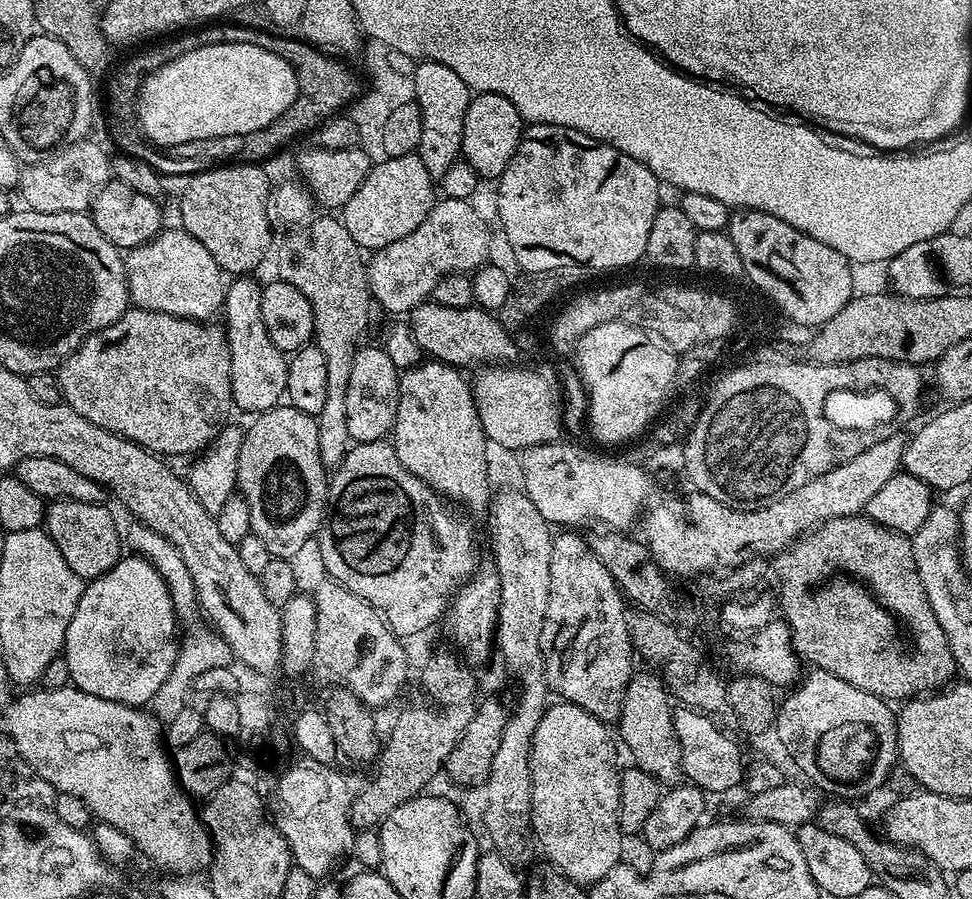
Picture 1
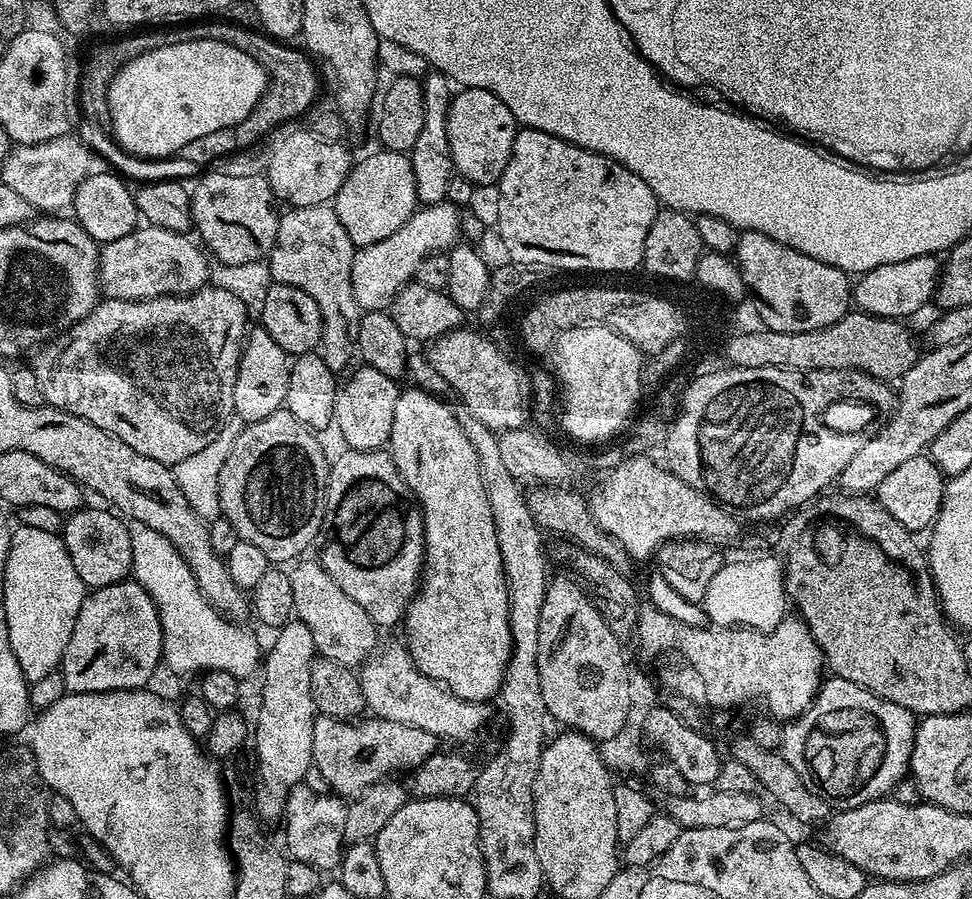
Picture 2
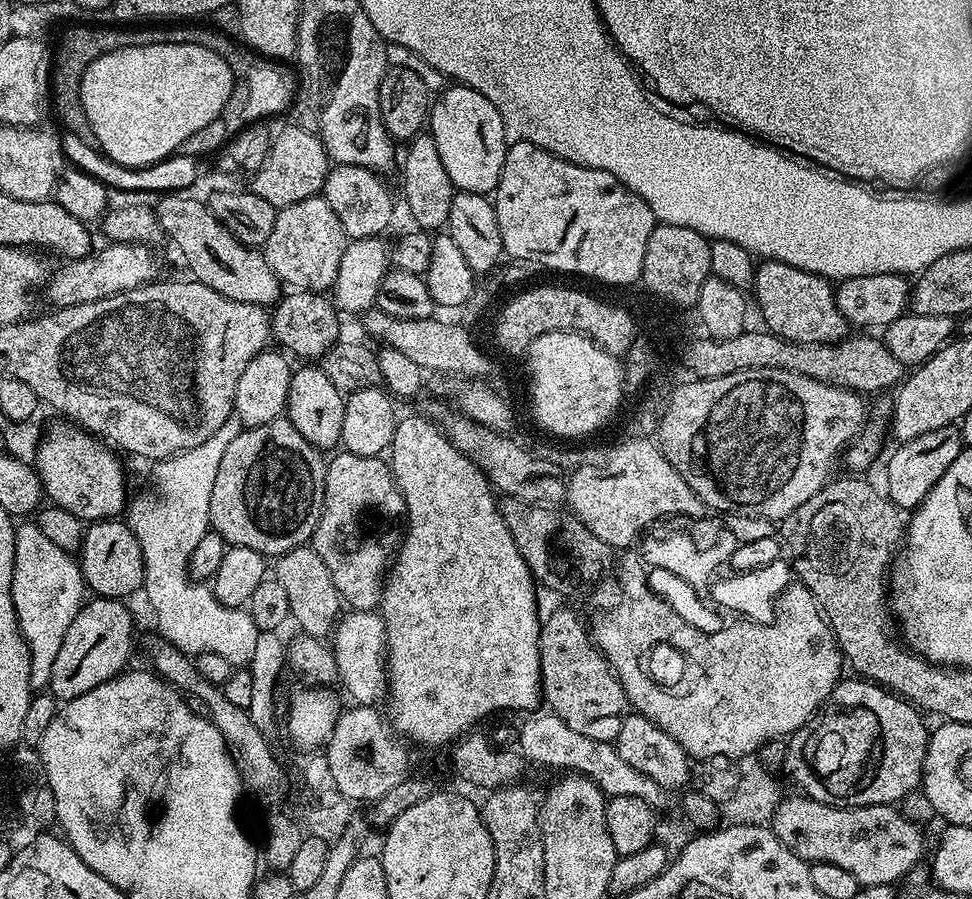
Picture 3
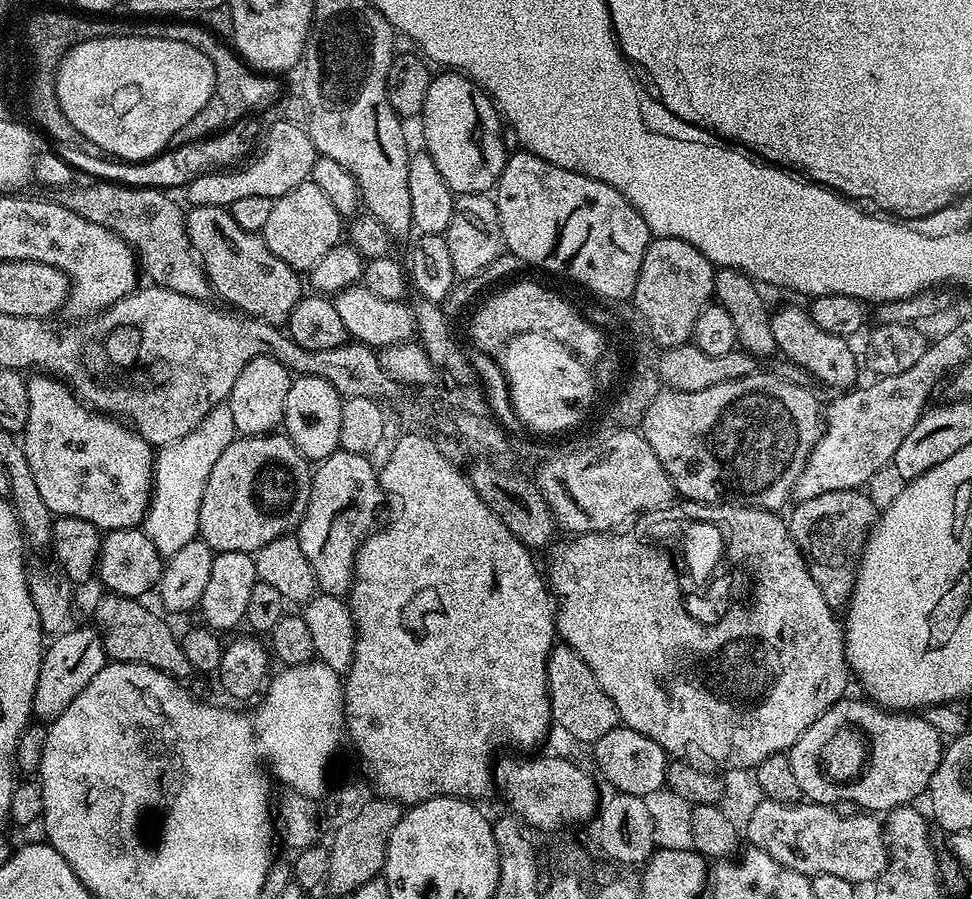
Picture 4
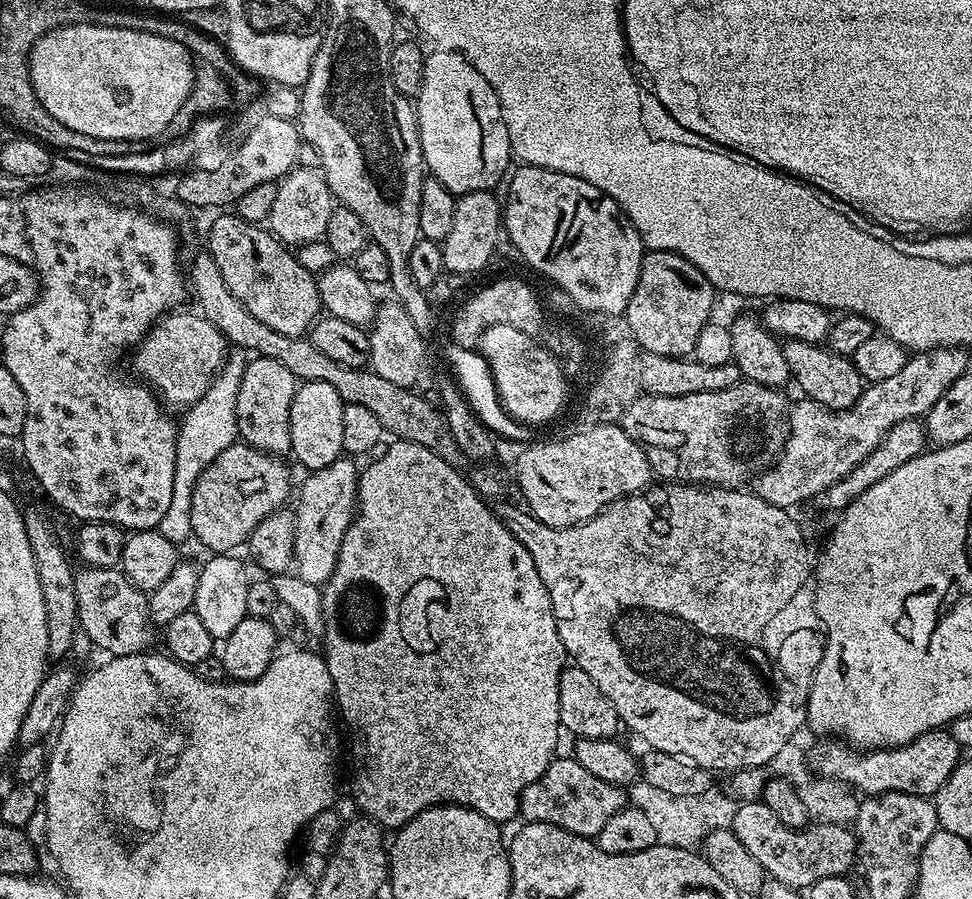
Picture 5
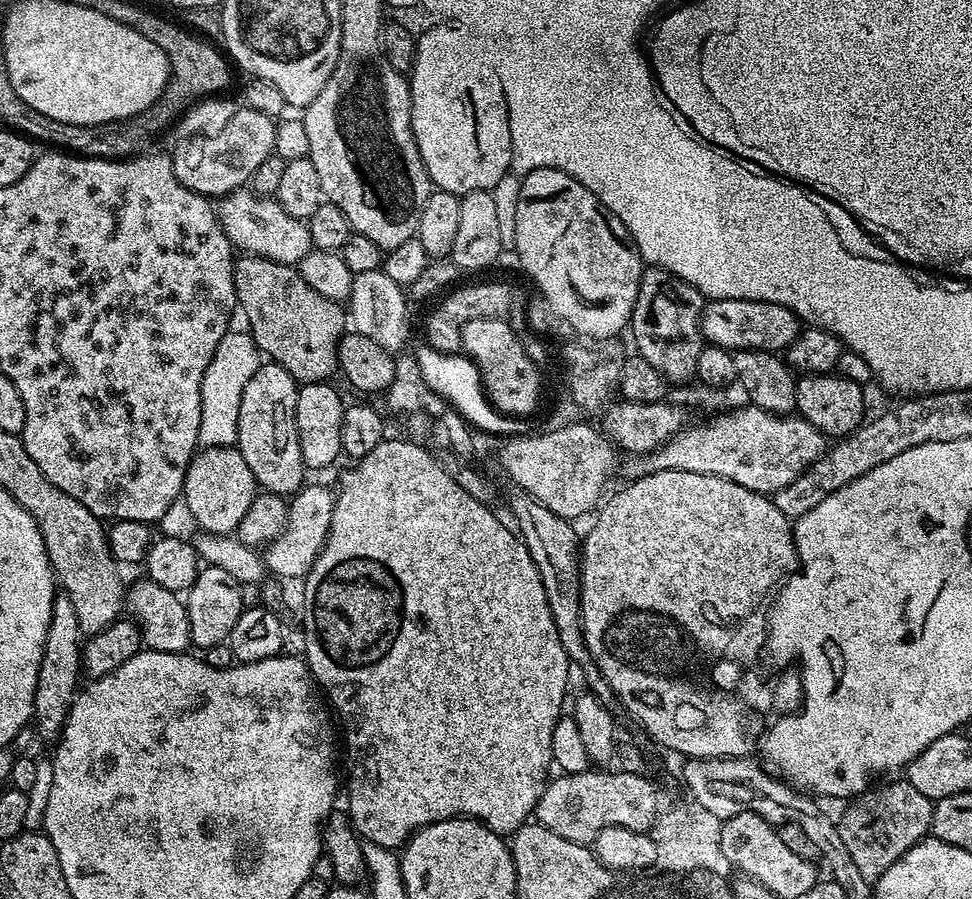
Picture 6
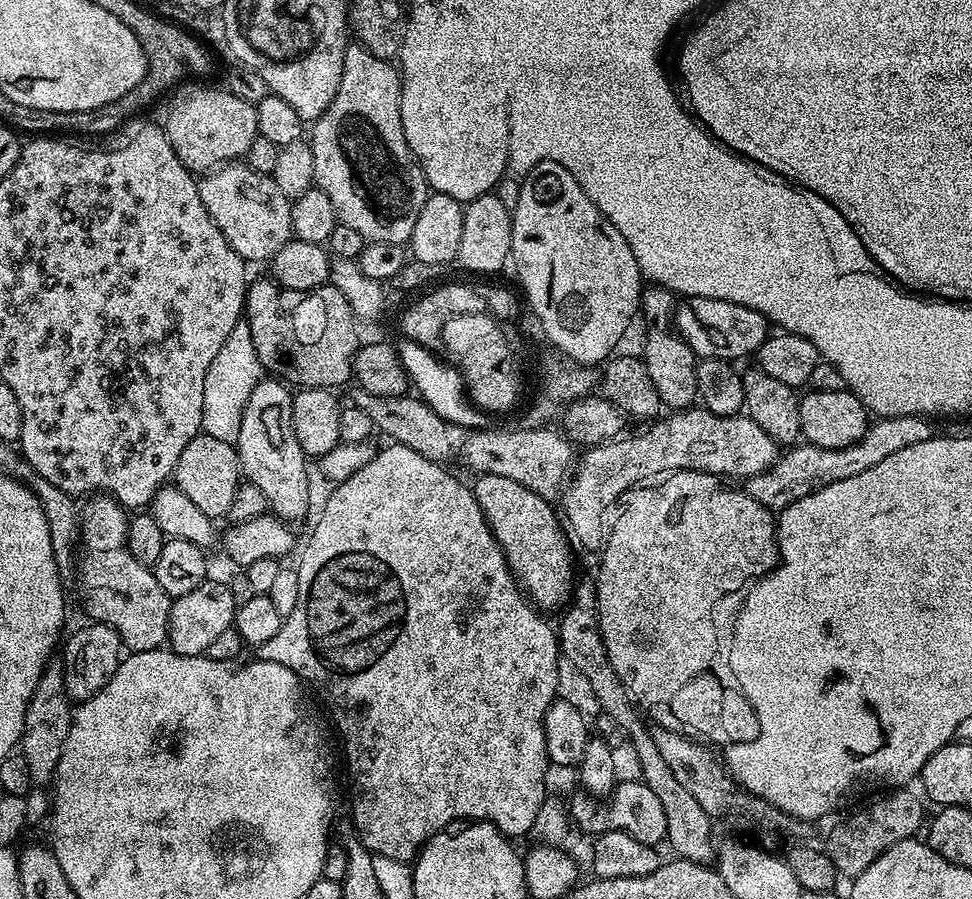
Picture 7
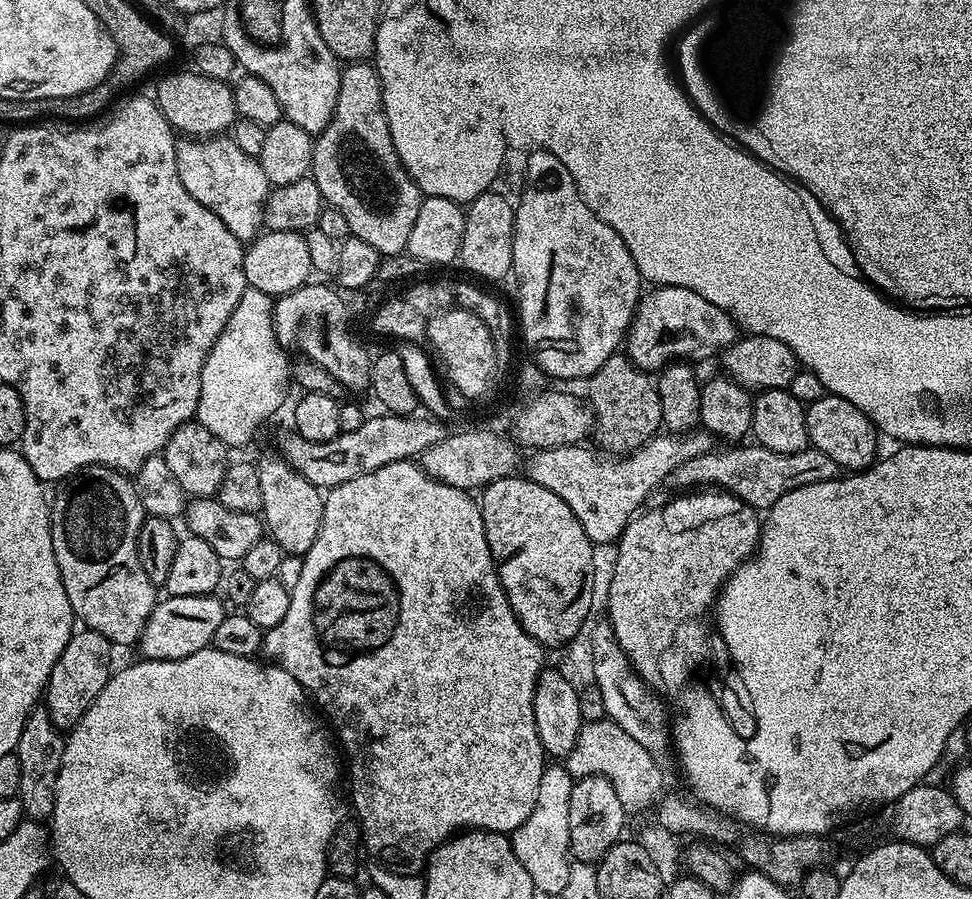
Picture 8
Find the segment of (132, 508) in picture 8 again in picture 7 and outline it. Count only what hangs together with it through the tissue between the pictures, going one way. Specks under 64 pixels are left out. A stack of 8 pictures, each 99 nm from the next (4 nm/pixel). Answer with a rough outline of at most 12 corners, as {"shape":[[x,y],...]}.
{"shape":[[96,494],[78,524],[84,608],[129,653],[163,648],[173,597]]}

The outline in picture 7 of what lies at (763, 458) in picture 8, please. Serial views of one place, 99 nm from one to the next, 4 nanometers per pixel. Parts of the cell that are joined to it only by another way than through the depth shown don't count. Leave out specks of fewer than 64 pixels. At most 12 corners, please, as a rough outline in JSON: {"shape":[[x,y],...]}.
{"shape":[[880,418],[845,448],[789,447],[746,491],[779,510],[932,437]]}

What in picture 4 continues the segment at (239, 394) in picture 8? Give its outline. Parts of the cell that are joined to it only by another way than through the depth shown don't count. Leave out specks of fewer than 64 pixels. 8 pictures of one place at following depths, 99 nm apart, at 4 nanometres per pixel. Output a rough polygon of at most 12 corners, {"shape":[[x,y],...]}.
{"shape":[[227,403],[155,453],[142,527],[170,558],[197,539],[200,476],[237,439]]}

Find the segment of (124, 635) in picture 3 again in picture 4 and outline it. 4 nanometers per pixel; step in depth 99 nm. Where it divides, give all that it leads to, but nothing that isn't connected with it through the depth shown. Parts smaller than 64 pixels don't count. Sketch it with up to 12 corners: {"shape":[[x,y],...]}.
{"shape":[[95,627],[61,631],[44,649],[32,699],[55,720],[102,670]]}

